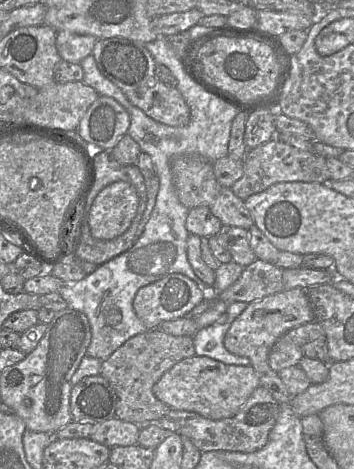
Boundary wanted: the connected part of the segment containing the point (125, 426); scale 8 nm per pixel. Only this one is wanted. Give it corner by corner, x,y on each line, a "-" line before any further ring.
114,417
97,423
89,439
109,448
136,445
140,428
138,424

